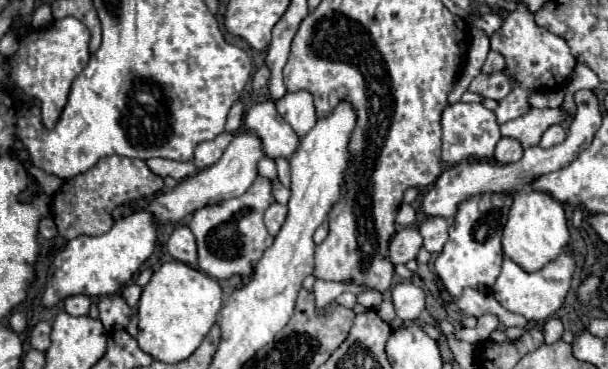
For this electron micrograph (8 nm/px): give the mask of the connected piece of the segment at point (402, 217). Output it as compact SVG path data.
M402 203L397 213L396 223L400 226L409 226L413 224L415 220L416 220L415 209L410 205Z

